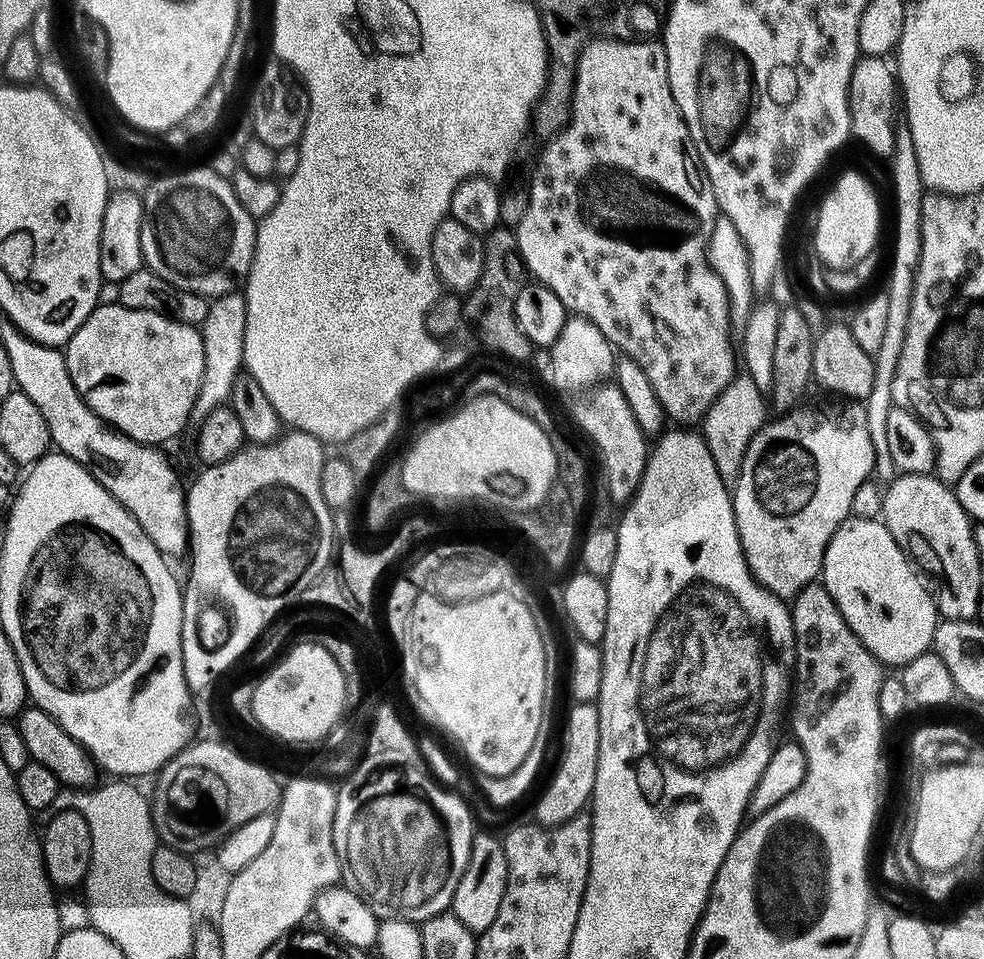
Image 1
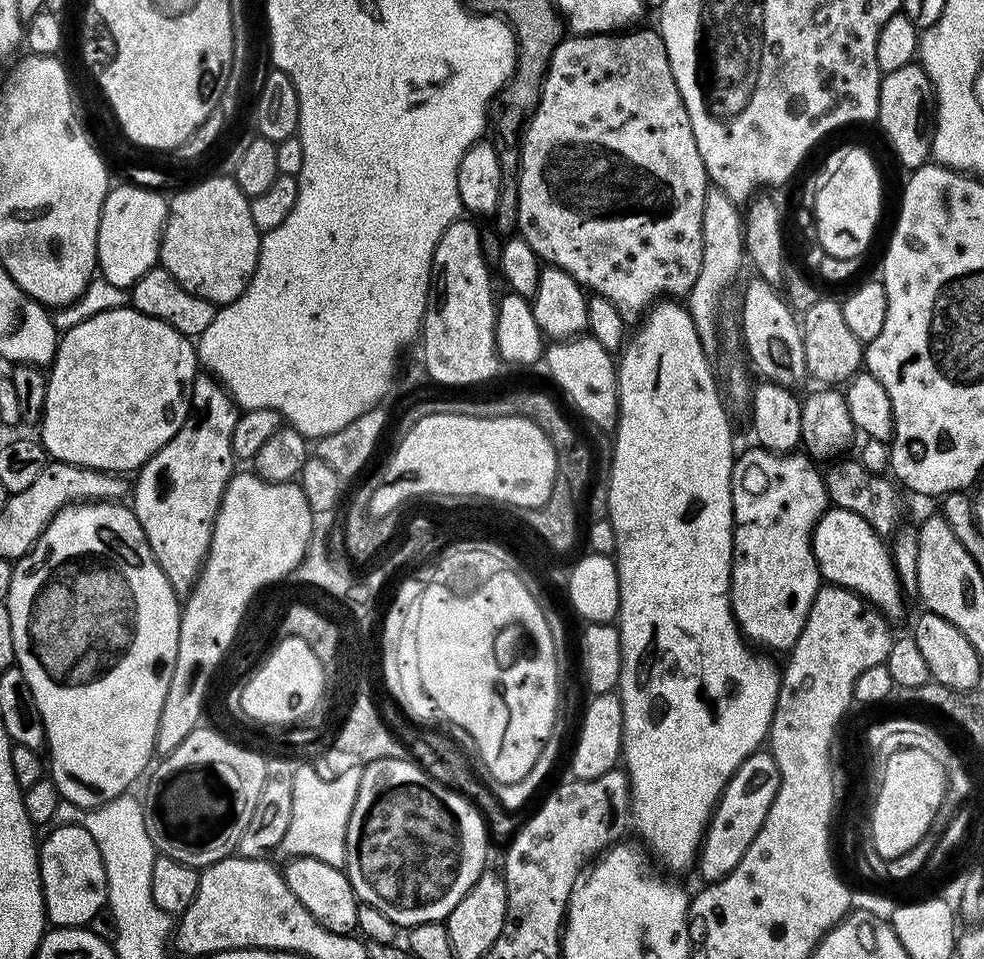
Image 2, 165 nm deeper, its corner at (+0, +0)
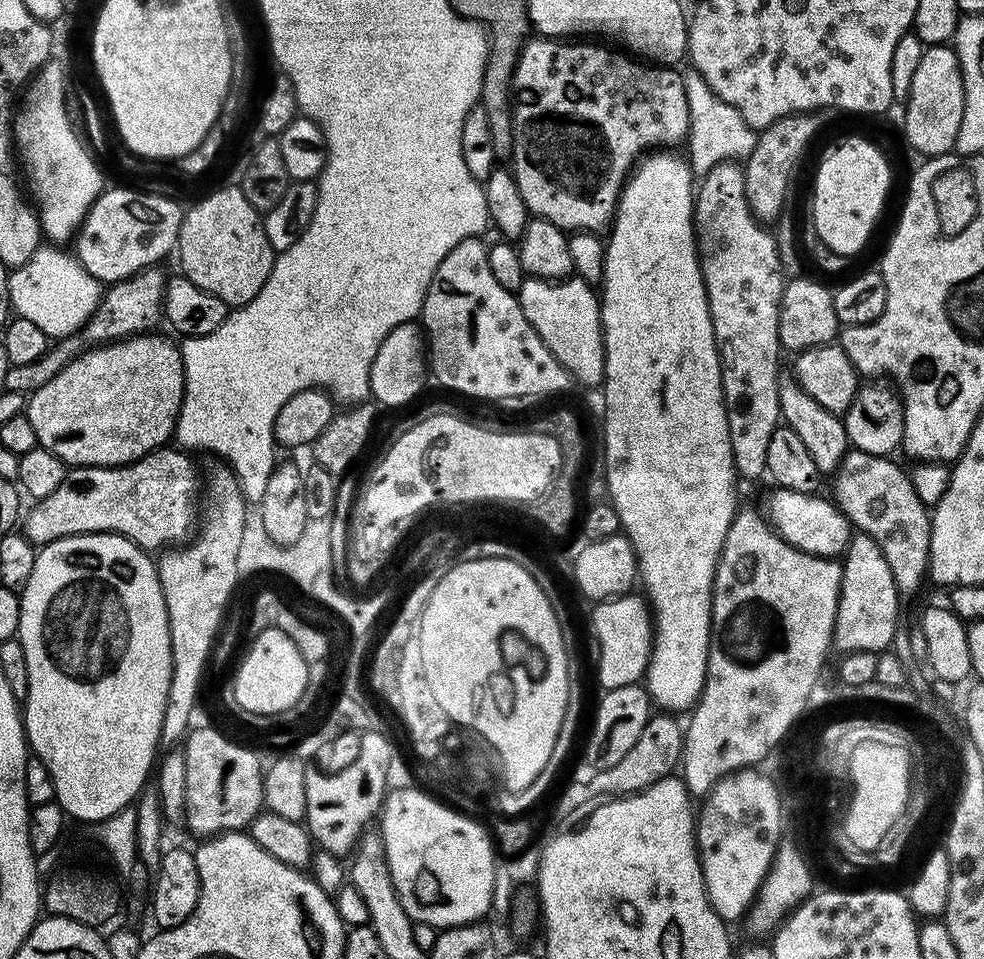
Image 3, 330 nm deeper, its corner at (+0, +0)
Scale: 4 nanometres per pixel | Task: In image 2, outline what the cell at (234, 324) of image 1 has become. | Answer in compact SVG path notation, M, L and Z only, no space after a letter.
M212 374L197 375L192 383L192 411L186 422L139 468L136 489L130 492L132 513L146 534L158 566L162 566L162 574L178 594L191 592L208 556L216 515L238 464L232 449L237 415L238 405L223 383Z

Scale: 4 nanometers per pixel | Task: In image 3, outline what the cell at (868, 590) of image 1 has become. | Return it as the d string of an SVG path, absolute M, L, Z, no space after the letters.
M776 488L768 496L766 516L784 541L794 545L799 552L809 552L811 556L839 557L854 535L847 517L831 499L823 500L820 494Z

